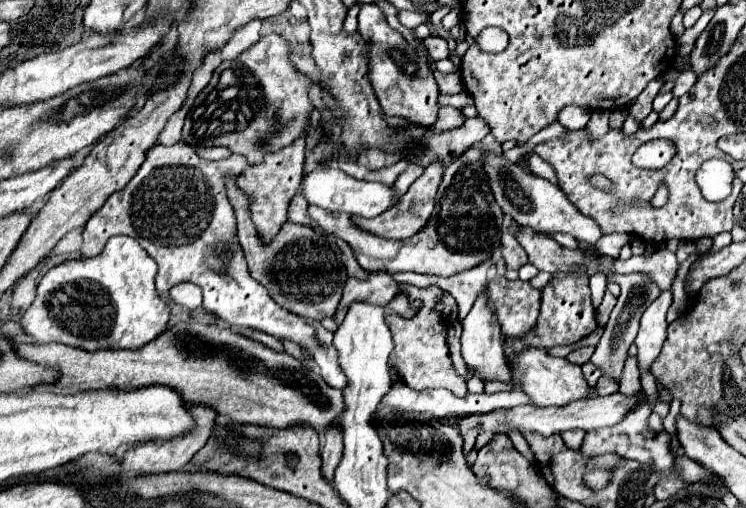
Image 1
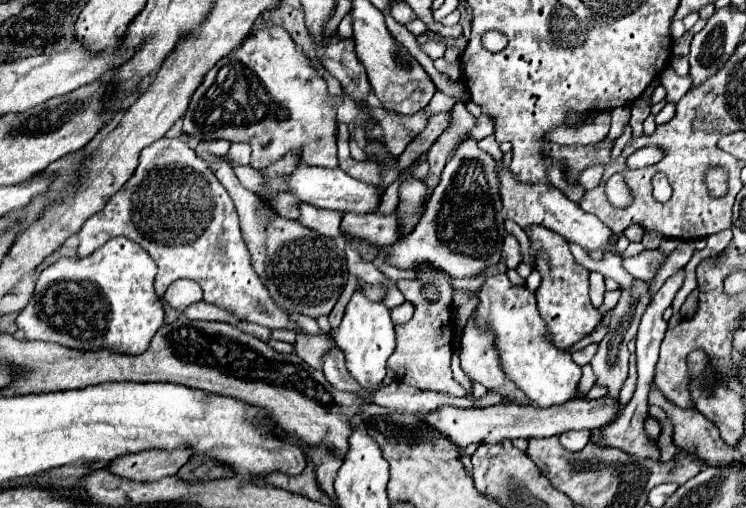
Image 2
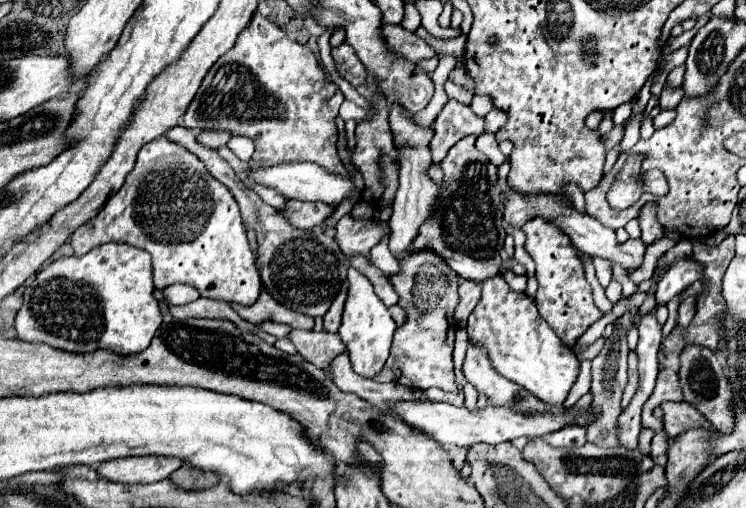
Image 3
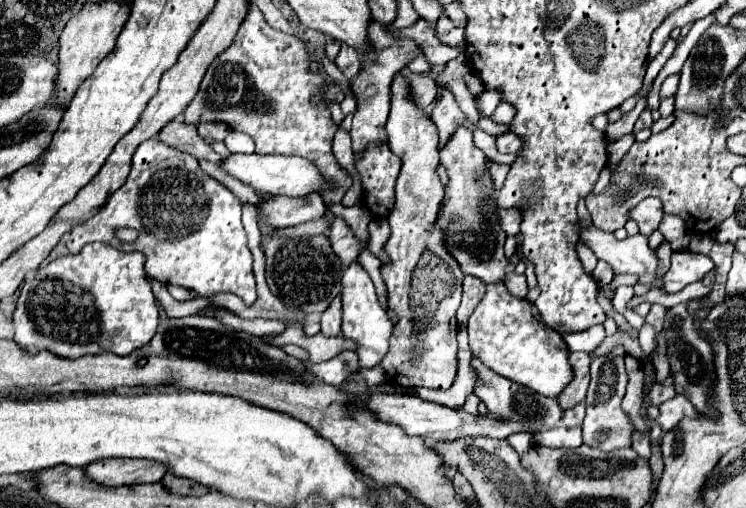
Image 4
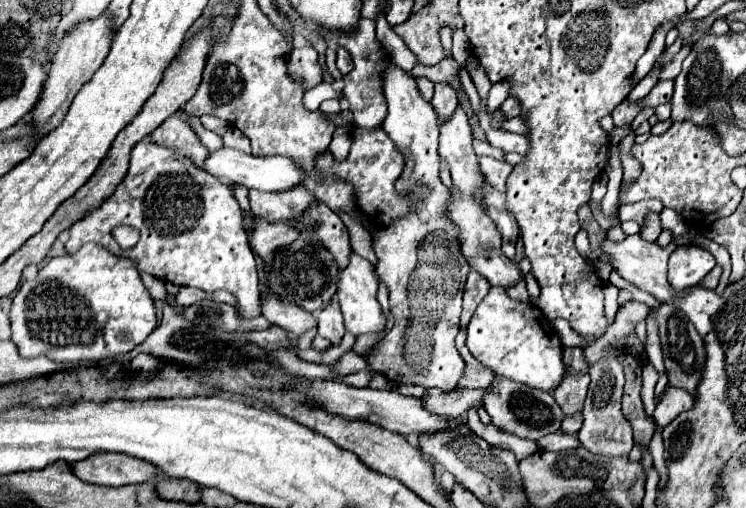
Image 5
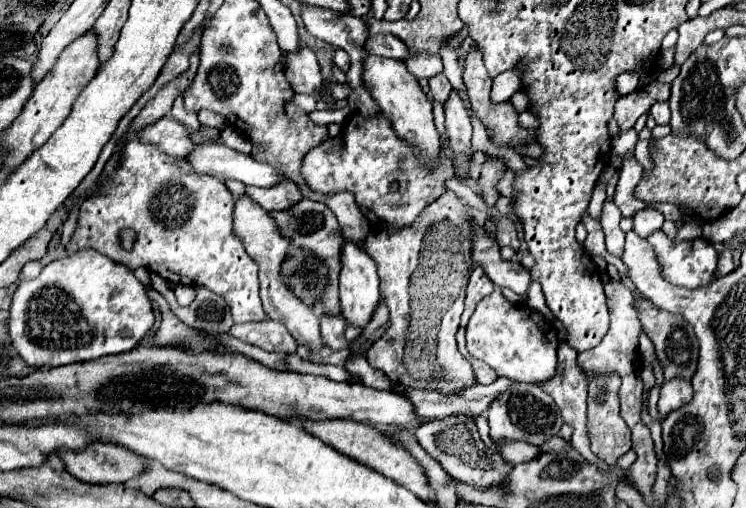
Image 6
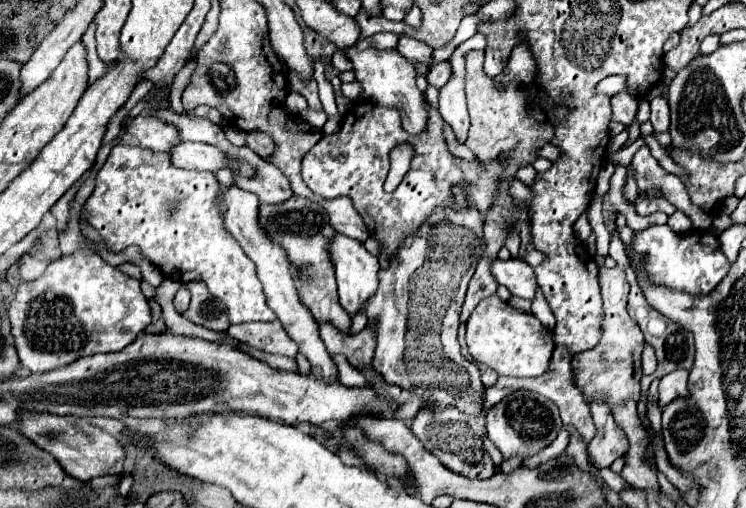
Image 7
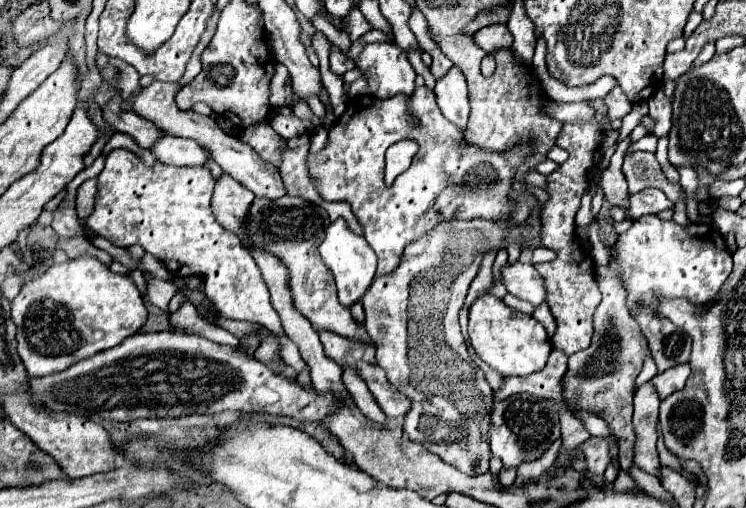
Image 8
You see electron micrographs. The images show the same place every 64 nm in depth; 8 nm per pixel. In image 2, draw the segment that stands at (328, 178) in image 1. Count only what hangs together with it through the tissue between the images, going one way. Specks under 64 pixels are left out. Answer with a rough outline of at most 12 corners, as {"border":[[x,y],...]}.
{"border":[[298,166],[290,192],[316,208],[374,214],[382,192],[340,168]]}

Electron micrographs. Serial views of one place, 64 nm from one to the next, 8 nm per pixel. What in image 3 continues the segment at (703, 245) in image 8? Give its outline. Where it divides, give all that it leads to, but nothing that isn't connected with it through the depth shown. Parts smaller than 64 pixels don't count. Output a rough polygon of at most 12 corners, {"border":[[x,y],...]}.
{"border":[[690,258],[676,262],[660,280],[656,306],[700,280],[702,266]]}

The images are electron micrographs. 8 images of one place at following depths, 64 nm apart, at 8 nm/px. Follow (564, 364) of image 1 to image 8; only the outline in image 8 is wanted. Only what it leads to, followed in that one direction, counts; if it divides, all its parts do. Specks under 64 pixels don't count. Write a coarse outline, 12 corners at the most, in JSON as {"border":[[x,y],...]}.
{"border":[[486,294],[472,304],[474,352],[502,376],[552,352],[538,320]]}

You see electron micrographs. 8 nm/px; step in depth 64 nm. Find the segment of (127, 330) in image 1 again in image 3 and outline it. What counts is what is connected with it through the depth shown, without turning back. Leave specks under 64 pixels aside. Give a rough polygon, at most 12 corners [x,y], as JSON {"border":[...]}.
{"border":[[106,242],[24,292],[16,332],[138,354],[162,324],[152,258]]}

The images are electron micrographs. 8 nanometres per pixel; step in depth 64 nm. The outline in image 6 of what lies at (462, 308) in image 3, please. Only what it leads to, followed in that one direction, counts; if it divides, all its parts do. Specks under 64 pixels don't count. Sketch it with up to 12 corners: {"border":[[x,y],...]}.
{"border":[[480,266],[470,274],[462,326],[468,324],[476,304],[494,290]]}

